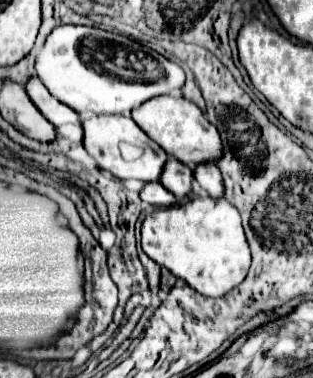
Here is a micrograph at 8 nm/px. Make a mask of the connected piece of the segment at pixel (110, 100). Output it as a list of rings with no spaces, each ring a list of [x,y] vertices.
[[[60,25],[46,37],[42,49],[36,55],[36,73],[38,79],[58,101],[62,101],[80,115],[128,115],[134,107],[142,105],[144,101],[156,95],[168,95],[172,91],[178,93],[184,85],[184,71],[154,49],[144,47],[138,41],[120,33],[82,25]]]

